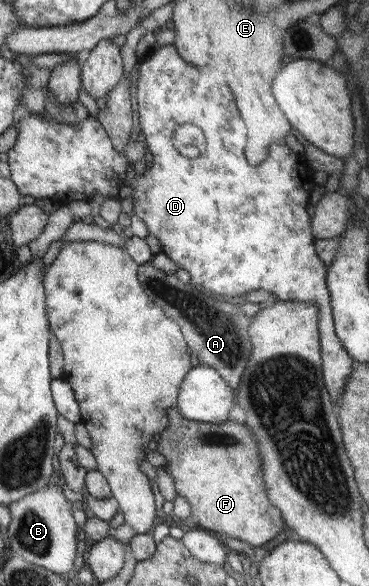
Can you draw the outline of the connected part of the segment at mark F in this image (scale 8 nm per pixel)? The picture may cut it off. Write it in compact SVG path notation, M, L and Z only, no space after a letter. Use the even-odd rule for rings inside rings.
M174 407L167 409L167 413L168 427L160 433L156 452L164 456L163 468L173 477L177 495L184 497L190 504L192 521L198 528L216 534L223 540L239 539L252 547L260 547L282 532L286 526L281 513L267 498L265 483L262 481L255 435L245 425L231 420L224 423L192 423L182 419Z

